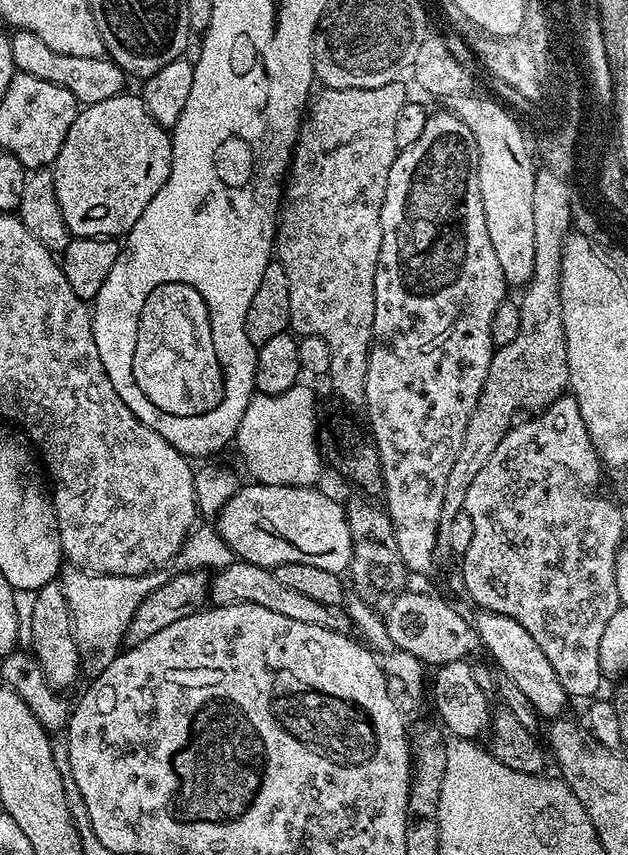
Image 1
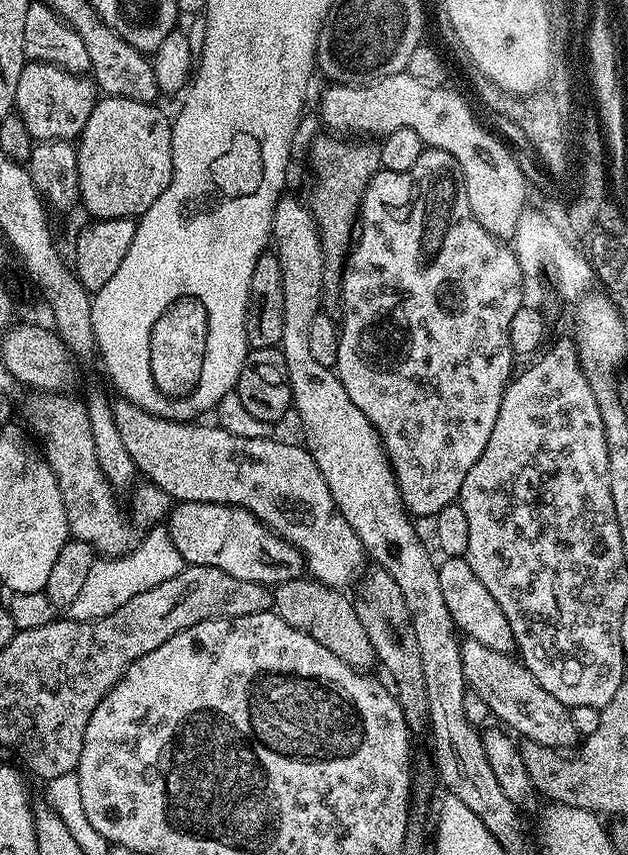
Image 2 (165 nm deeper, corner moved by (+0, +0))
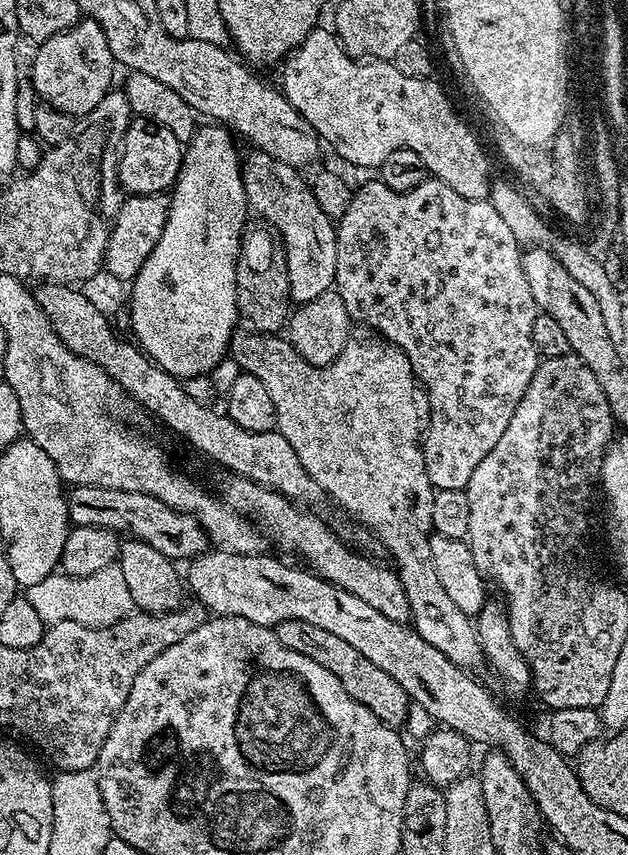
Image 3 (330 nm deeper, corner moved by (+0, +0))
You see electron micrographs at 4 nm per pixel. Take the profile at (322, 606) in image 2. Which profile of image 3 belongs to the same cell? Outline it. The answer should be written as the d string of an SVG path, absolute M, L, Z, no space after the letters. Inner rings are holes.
M291 620L276 625L274 631L278 642L282 642L282 646L296 650L298 654L304 654L306 658L312 658L314 662L318 662L318 666L324 666L326 670L330 670L330 674L334 674L334 678L342 682L342 690L346 690L350 698L354 698L359 704L370 709L383 724L395 729L401 727L400 723L408 716L410 701L406 690L402 690L402 686L398 686L398 682L394 682L390 674L386 674L386 670L378 670L374 662L370 662L370 658L362 658L362 654L358 654L354 646L342 642L342 638L337 638L335 634L318 630L318 626Z

